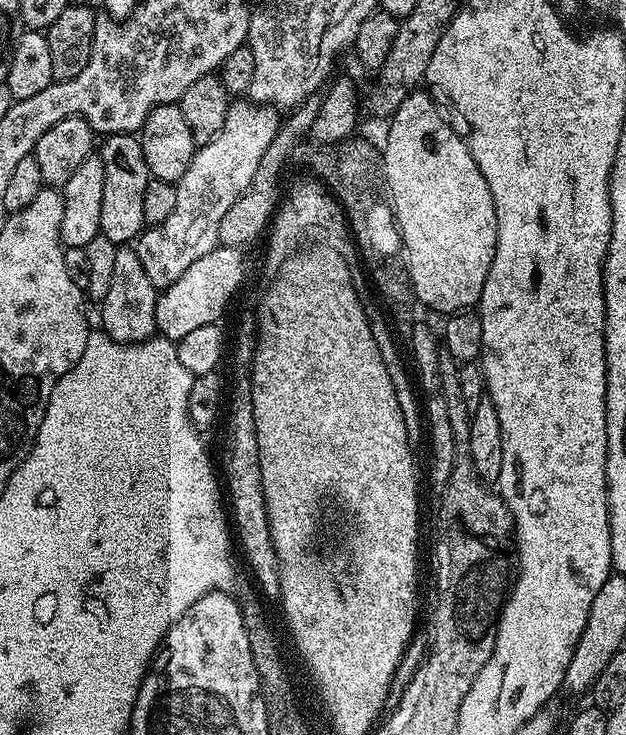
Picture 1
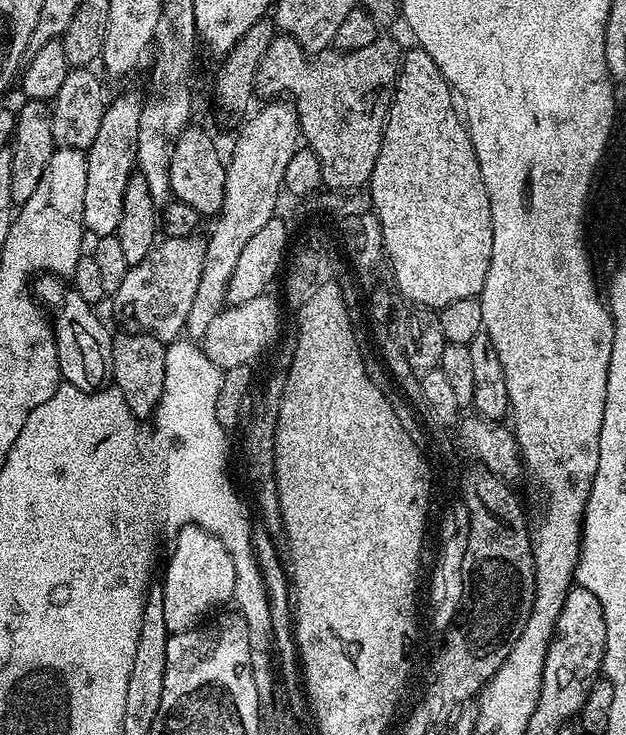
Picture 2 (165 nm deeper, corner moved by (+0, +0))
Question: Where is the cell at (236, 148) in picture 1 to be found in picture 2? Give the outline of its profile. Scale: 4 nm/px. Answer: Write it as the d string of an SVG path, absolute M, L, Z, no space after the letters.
M195 235L161 239L142 262L129 267L122 286L114 294L117 310L133 324L131 327L156 337L165 346L181 339L187 329L190 305L202 278L205 241L196 239Z

